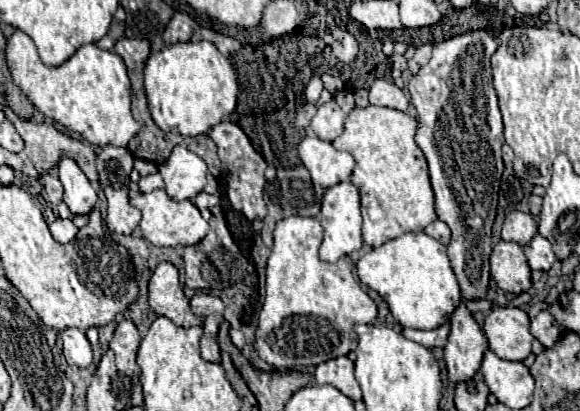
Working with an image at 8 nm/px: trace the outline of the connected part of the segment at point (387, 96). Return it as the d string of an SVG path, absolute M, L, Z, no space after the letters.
M376 80L370 86L370 104L374 104L374 106L386 106L386 108L394 108L394 110L406 112L408 98L406 98L404 90L400 90L394 82Z

